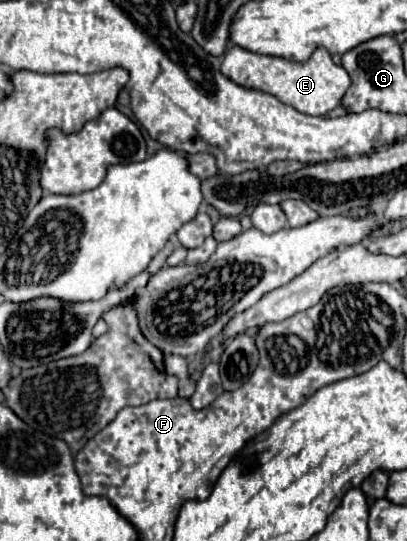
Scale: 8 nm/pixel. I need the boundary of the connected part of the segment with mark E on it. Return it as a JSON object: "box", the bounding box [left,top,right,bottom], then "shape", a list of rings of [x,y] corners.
{"box":[221,45,351,115],"shape":[[[233,45],[221,63],[221,73],[241,87],[265,91],[277,97],[281,103],[291,105],[297,111],[307,113],[307,115],[325,115],[333,111],[341,103],[341,97],[351,85],[347,71],[341,65],[335,65],[331,61],[331,55],[327,53],[325,47],[319,47],[309,57],[309,61],[297,63],[297,61],[287,61],[283,57],[259,55],[239,45]]]}

